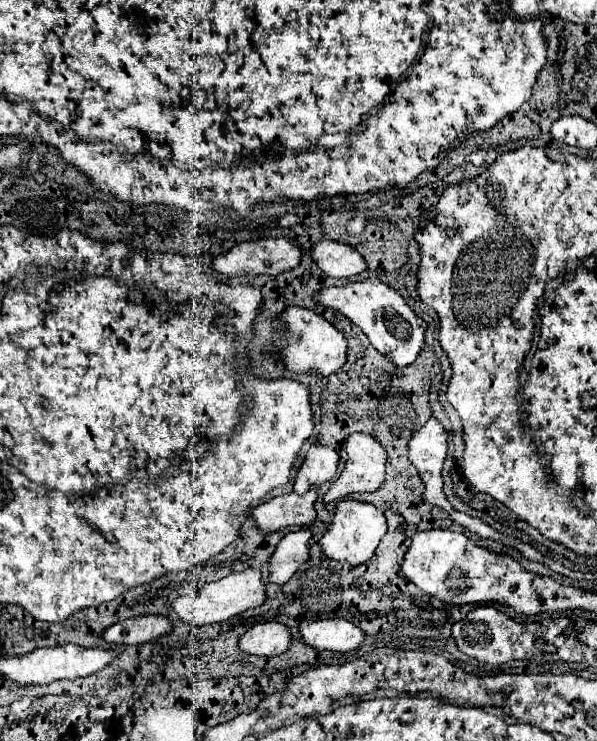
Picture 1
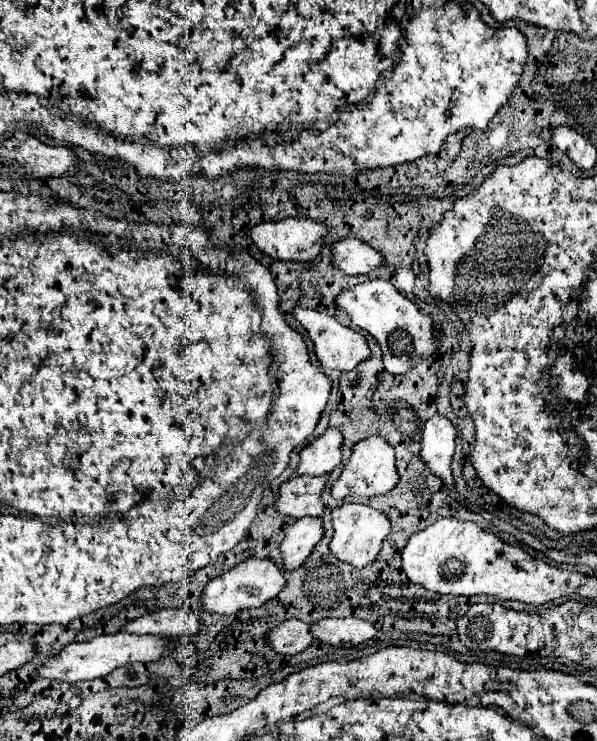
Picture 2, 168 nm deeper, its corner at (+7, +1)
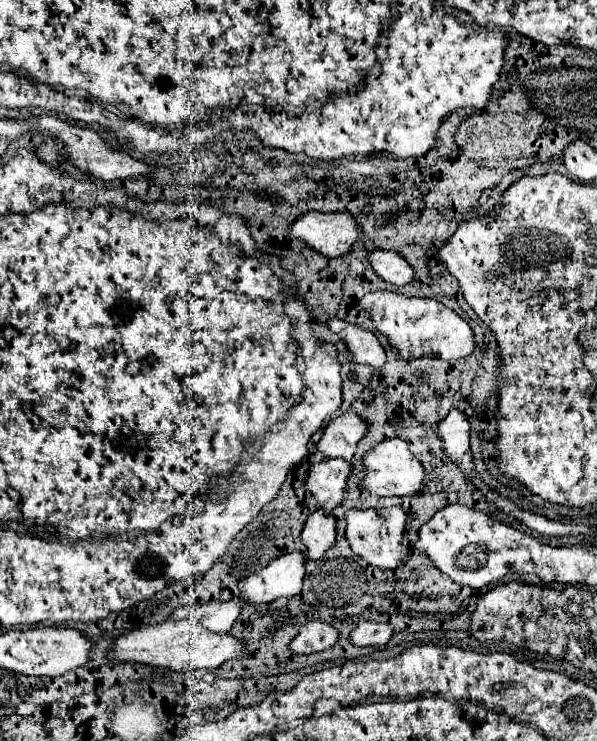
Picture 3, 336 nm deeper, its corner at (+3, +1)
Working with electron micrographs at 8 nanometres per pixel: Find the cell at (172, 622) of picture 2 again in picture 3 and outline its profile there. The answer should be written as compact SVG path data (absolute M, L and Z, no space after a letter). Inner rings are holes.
M232 598L228 602L214 602L212 608L200 606L200 608L178 608L172 618L174 620L182 620L182 618L196 618L204 628L212 630L212 632L228 632L232 628L232 624L236 622L236 618L240 616L240 610L244 606L244 600L240 598Z

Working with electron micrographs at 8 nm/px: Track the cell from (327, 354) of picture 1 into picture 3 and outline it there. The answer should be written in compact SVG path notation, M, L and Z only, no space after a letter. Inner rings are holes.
M340 318L330 320L328 326L330 326L332 332L336 332L340 338L346 340L348 350L352 352L352 360L354 362L368 364L368 366L374 366L374 368L384 366L386 352L380 346L378 338L370 330L360 328L356 324L350 324L350 322L340 320Z

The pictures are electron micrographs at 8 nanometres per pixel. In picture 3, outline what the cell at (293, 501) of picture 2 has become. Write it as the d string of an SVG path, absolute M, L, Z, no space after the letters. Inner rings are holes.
M328 458L308 472L308 490L324 512L332 512L344 500L352 464L342 458Z

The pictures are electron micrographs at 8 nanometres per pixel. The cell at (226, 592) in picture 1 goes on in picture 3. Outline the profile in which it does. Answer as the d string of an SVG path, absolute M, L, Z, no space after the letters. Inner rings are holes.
M288 552L272 560L264 570L240 580L240 592L246 602L266 604L276 598L290 598L300 594L306 574L306 554Z

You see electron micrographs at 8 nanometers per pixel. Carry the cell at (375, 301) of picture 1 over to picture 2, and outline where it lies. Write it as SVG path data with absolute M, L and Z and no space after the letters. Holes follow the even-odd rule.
M366 280L336 296L336 304L346 310L352 322L374 336L382 350L384 366L392 374L406 374L422 358L436 352L436 340L432 332L430 316L422 314L404 294L400 294L386 280Z

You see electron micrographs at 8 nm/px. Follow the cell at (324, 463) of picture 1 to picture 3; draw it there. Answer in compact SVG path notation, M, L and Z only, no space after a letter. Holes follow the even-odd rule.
M346 412L334 420L324 430L322 440L318 442L318 450L326 454L326 458L346 458L348 462L354 458L358 442L368 432L368 422L362 420L354 412Z

